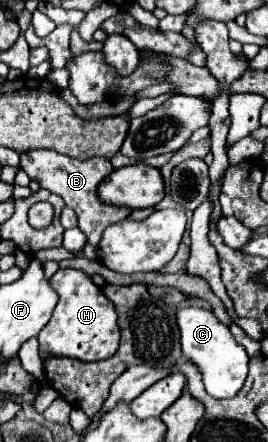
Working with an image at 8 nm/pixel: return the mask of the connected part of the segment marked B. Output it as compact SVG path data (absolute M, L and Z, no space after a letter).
M35 149L35 151L21 153L19 169L23 169L29 175L29 179L37 181L43 189L47 189L51 193L57 193L65 201L65 205L71 207L77 213L79 229L87 235L87 241L91 245L99 243L105 227L109 227L111 223L117 223L117 221L131 215L131 209L107 205L97 195L97 187L99 187L101 179L105 179L113 171L113 165L111 165L109 159L91 157L91 159L81 161L81 159L73 159L73 157L67 157L67 155L49 151L49 149Z

